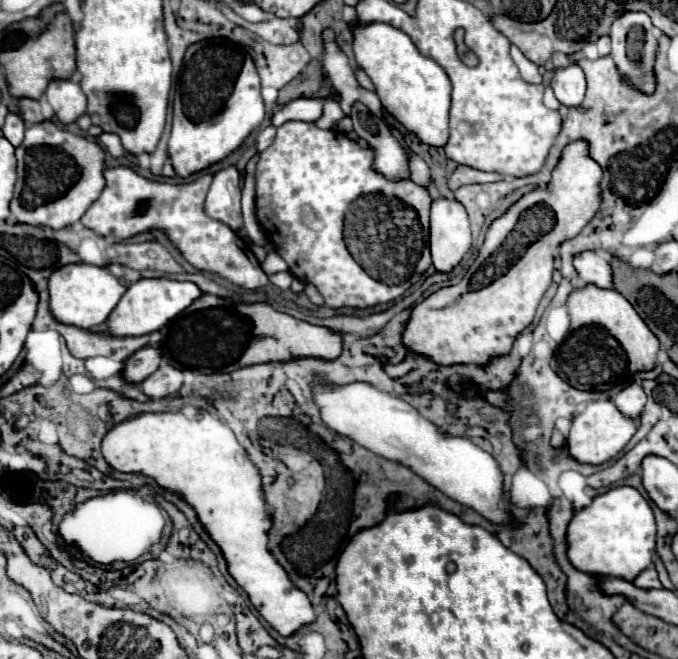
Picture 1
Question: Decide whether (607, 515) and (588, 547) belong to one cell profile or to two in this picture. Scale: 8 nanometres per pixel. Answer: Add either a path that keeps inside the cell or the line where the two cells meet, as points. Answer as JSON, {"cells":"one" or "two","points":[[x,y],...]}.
{"cells":"one","points":[[603,531]]}

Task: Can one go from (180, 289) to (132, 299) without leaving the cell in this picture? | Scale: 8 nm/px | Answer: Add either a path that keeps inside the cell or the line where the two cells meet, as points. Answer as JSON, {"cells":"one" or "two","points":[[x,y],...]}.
{"cells":"one","points":[[171,285]]}

